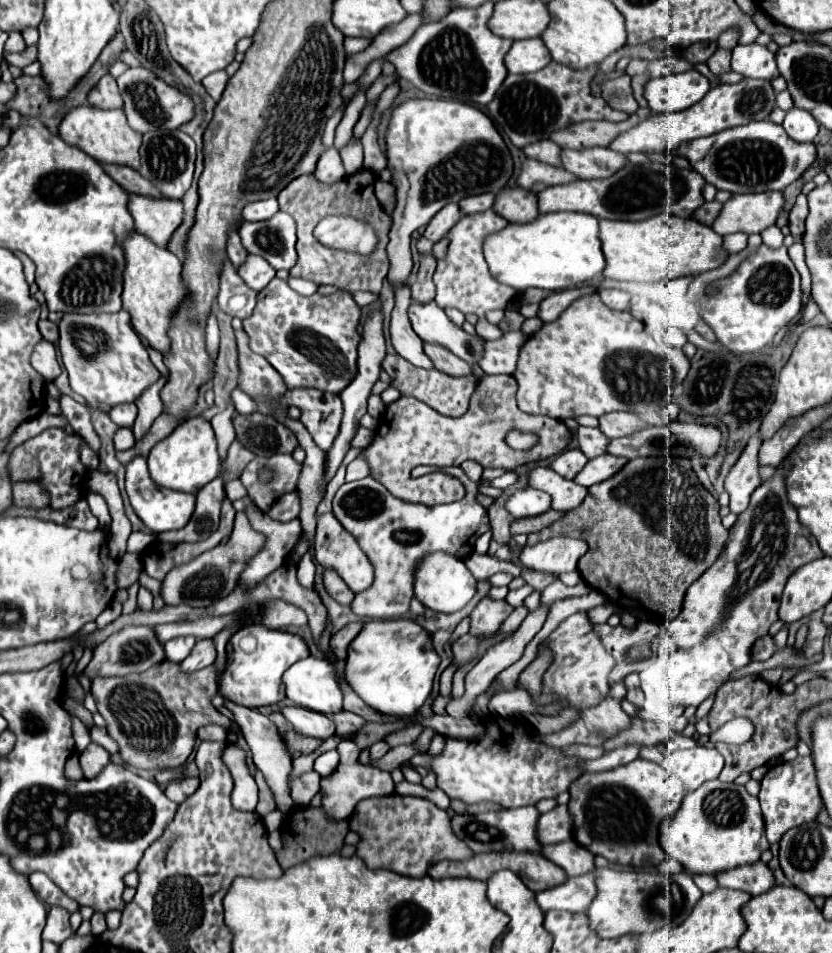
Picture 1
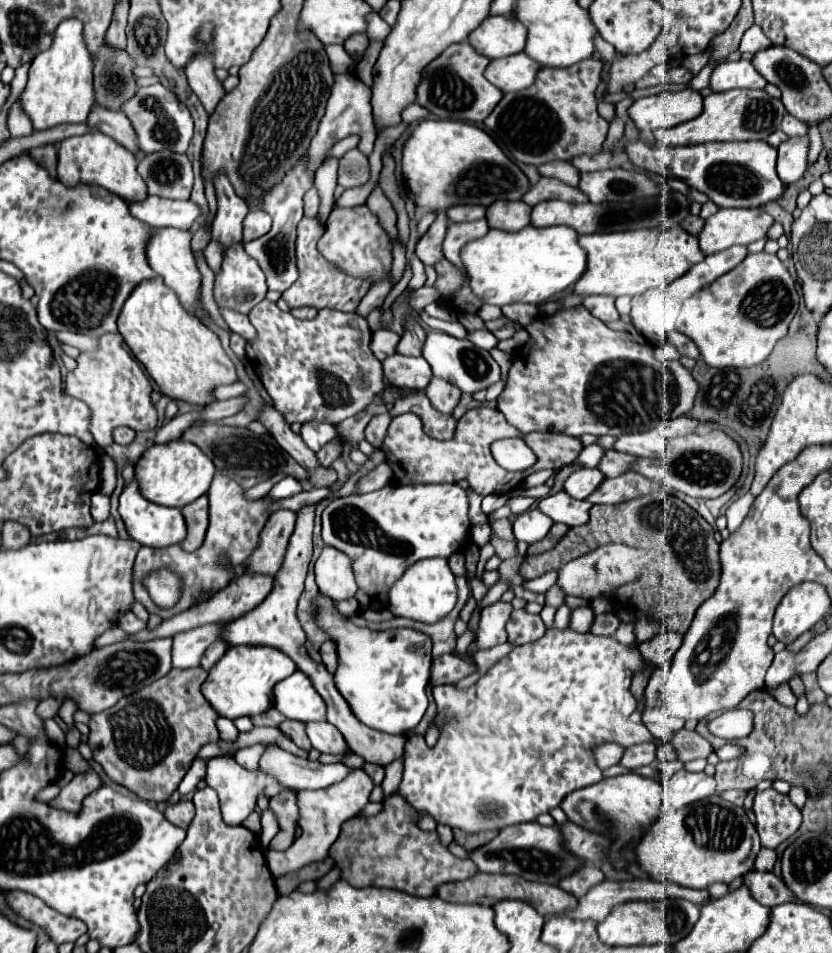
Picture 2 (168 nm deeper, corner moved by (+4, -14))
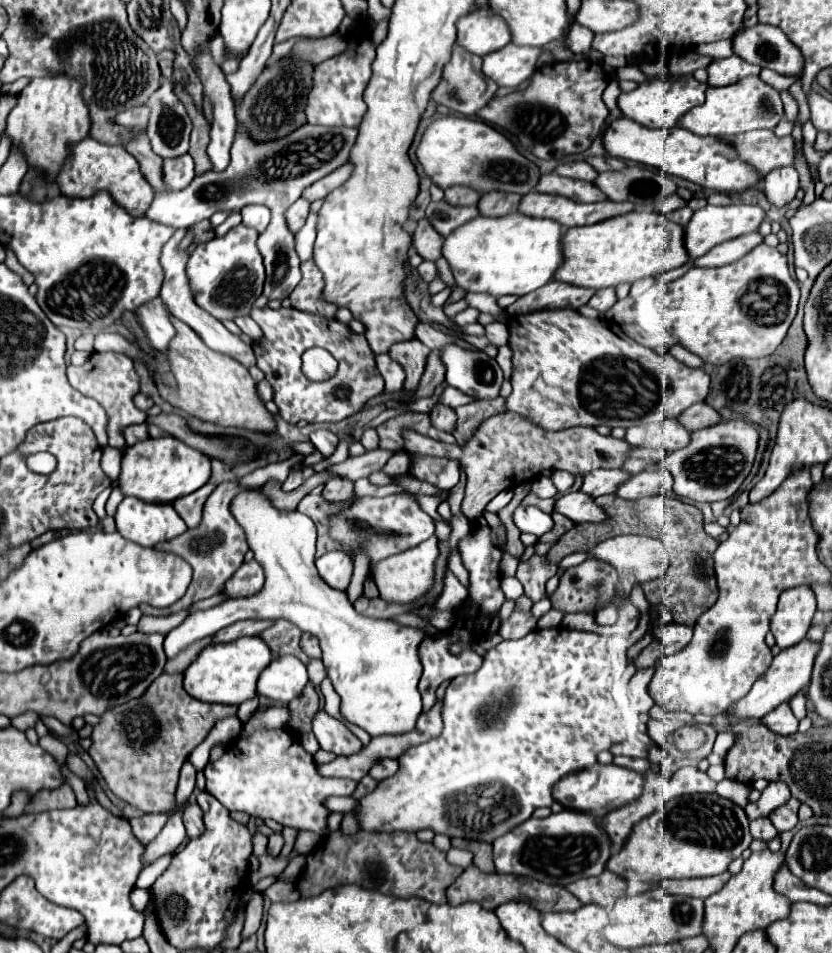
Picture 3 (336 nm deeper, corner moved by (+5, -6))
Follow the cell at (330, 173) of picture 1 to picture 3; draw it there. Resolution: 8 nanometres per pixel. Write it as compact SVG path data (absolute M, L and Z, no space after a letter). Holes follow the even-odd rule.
M299 198L293 206L289 206L289 210L285 212L285 220L293 234L297 234L301 230L301 226L307 220L307 214L309 214L309 202L303 198Z

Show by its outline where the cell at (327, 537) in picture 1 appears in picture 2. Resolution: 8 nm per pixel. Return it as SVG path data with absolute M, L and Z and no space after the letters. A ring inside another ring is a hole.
M324 546L316 560L316 586L320 594L336 600L348 600L356 594L356 578L350 558L332 546Z

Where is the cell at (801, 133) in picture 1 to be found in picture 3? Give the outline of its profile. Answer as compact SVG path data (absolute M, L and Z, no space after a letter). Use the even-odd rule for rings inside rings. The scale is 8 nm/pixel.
M793 166L777 168L773 170L773 174L765 178L765 196L777 208L787 206L795 198L797 190L799 190L799 174Z

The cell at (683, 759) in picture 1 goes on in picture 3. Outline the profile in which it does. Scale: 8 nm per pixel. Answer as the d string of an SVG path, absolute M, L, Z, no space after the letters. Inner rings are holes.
M685 766L679 768L673 778L669 780L669 790L673 796L683 794L701 794L701 792L715 792L715 782L701 770Z

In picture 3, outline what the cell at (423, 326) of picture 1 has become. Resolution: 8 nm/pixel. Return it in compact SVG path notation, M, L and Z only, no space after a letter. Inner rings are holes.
M445 344L441 358L447 368L445 382L449 386L459 388L475 400L493 400L499 396L503 372L483 350L469 352L457 344Z

